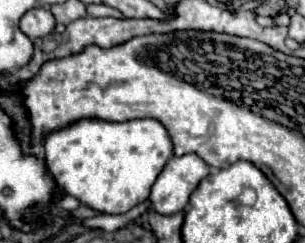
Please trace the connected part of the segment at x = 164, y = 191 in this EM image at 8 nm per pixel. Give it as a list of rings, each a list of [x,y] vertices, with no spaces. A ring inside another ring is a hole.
[[[197,154],[171,156],[157,176],[149,200],[159,214],[175,214],[187,208],[189,194],[209,174],[209,166]]]

